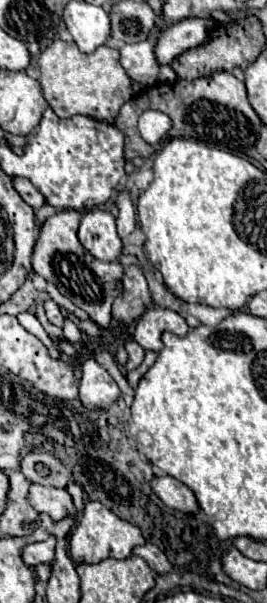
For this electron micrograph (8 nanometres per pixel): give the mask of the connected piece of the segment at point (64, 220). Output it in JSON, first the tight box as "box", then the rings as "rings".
{"box":[34,210,122,328],"rings":[[[62,210],[54,216],[50,216],[44,226],[40,228],[40,236],[36,240],[34,246],[34,270],[36,274],[44,276],[48,282],[56,284],[56,288],[70,298],[78,308],[86,310],[90,314],[90,318],[102,326],[108,328],[112,316],[110,316],[110,306],[112,300],[120,294],[116,290],[114,284],[118,284],[122,280],[122,264],[118,262],[100,262],[98,258],[90,256],[90,252],[86,252],[82,248],[82,244],[78,242],[78,224],[80,224],[82,214],[76,210]]]}

